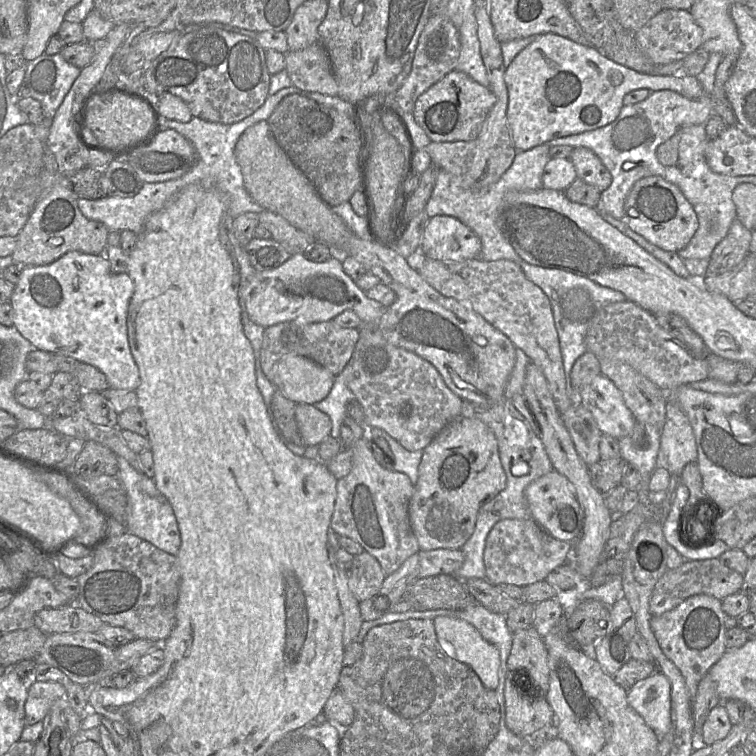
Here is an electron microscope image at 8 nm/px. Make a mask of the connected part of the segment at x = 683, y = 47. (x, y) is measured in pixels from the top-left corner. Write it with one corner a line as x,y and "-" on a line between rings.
665,9
633,33
643,54
655,65
665,65
694,53
701,48
703,31
688,10

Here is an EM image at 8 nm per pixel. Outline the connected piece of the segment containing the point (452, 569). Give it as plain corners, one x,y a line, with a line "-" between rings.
461,549
420,550
418,554
420,578
438,574
454,575
464,562
464,554

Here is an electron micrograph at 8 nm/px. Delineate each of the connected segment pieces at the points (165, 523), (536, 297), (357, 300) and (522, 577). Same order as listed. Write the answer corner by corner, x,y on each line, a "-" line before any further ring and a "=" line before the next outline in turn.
118,457
118,478
127,492
126,531
176,556
181,545
178,523
169,501
158,490
154,480
136,471
124,458
=
425,258
418,270
421,277
446,297
454,298
481,315
522,349
543,372
560,414
574,403
575,396
567,394
558,334
550,301
513,261
501,259
487,262
480,258
451,261
=
302,253
291,255
276,268
256,271
243,289
242,297
251,321
264,328
288,321
330,321
345,310
354,311
362,323
378,323
387,309
380,302
365,295
344,272
338,259
330,257
323,262
314,262
=
504,519
494,525
486,538
485,579
493,585
512,584
519,587
544,581
554,569
565,563
570,552
572,542
552,537
533,519

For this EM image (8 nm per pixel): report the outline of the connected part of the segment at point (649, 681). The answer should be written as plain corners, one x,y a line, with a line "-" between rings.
659,671
638,682
627,693
628,704
661,739
671,728
671,683

